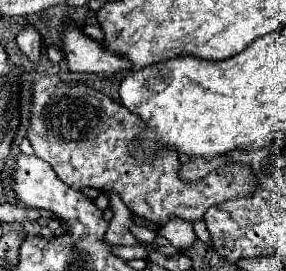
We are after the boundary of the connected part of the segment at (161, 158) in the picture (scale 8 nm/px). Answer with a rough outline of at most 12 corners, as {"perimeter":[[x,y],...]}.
{"perimeter":[[33,84],[27,138],[71,188],[161,226],[251,196],[247,164],[181,182],[145,122],[85,84]]}

